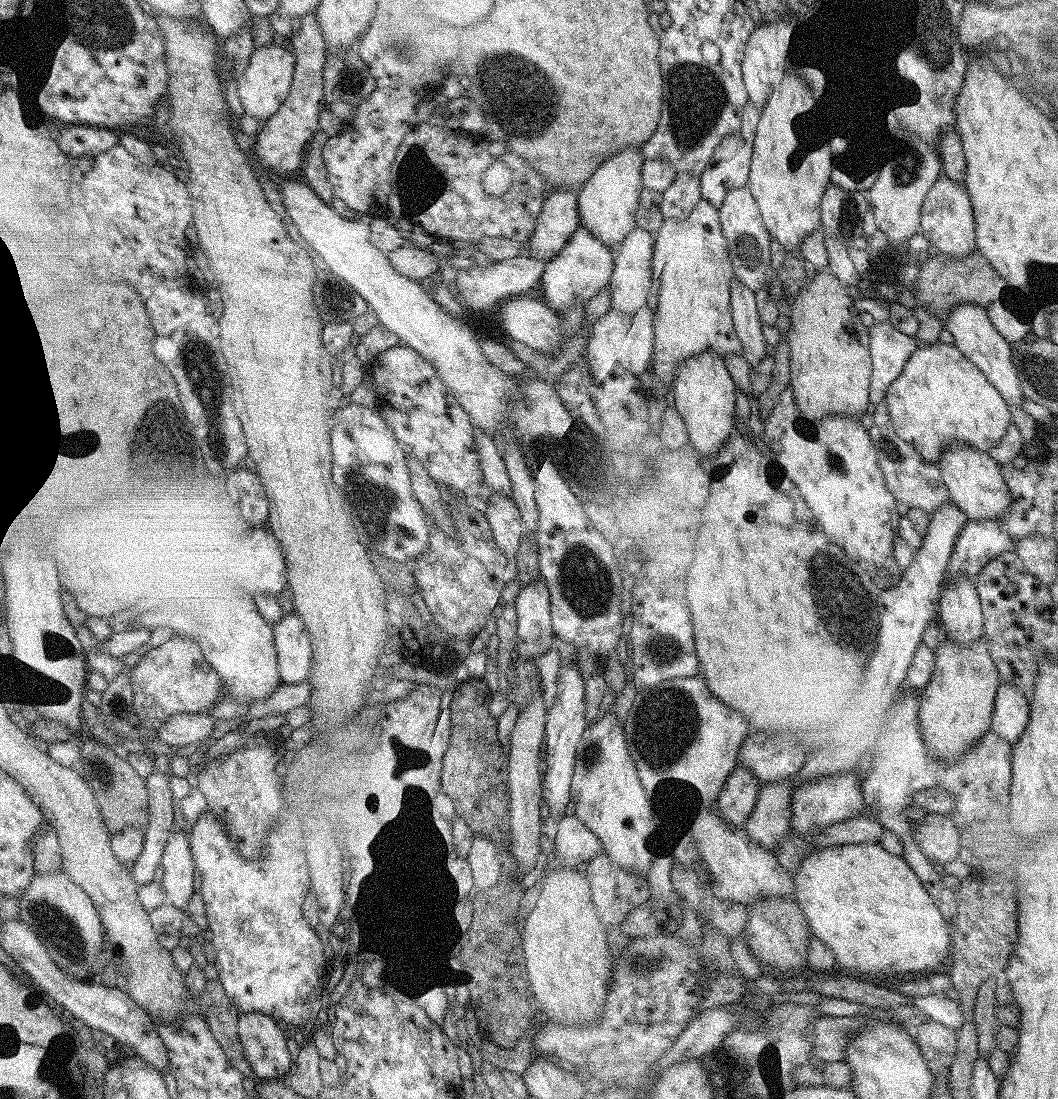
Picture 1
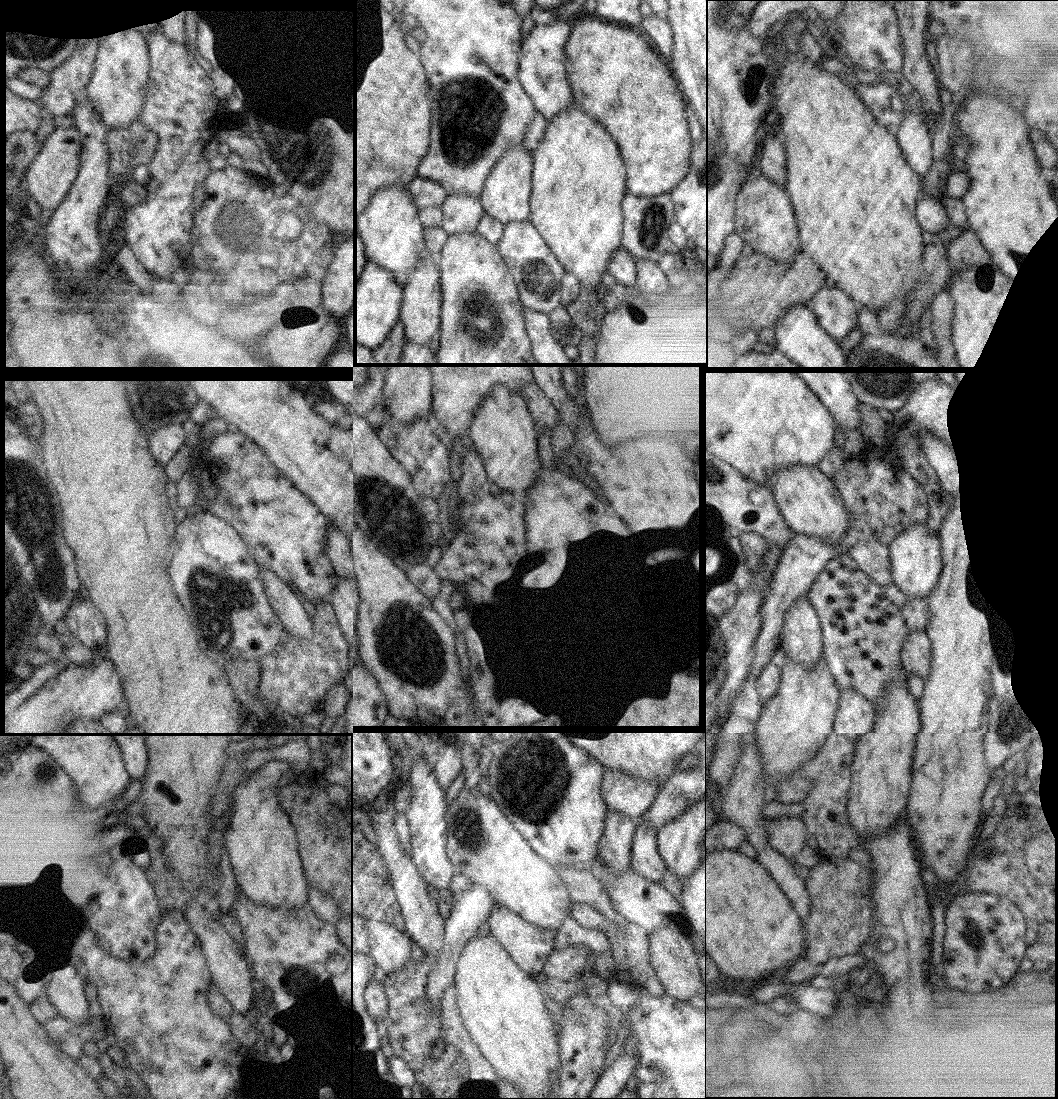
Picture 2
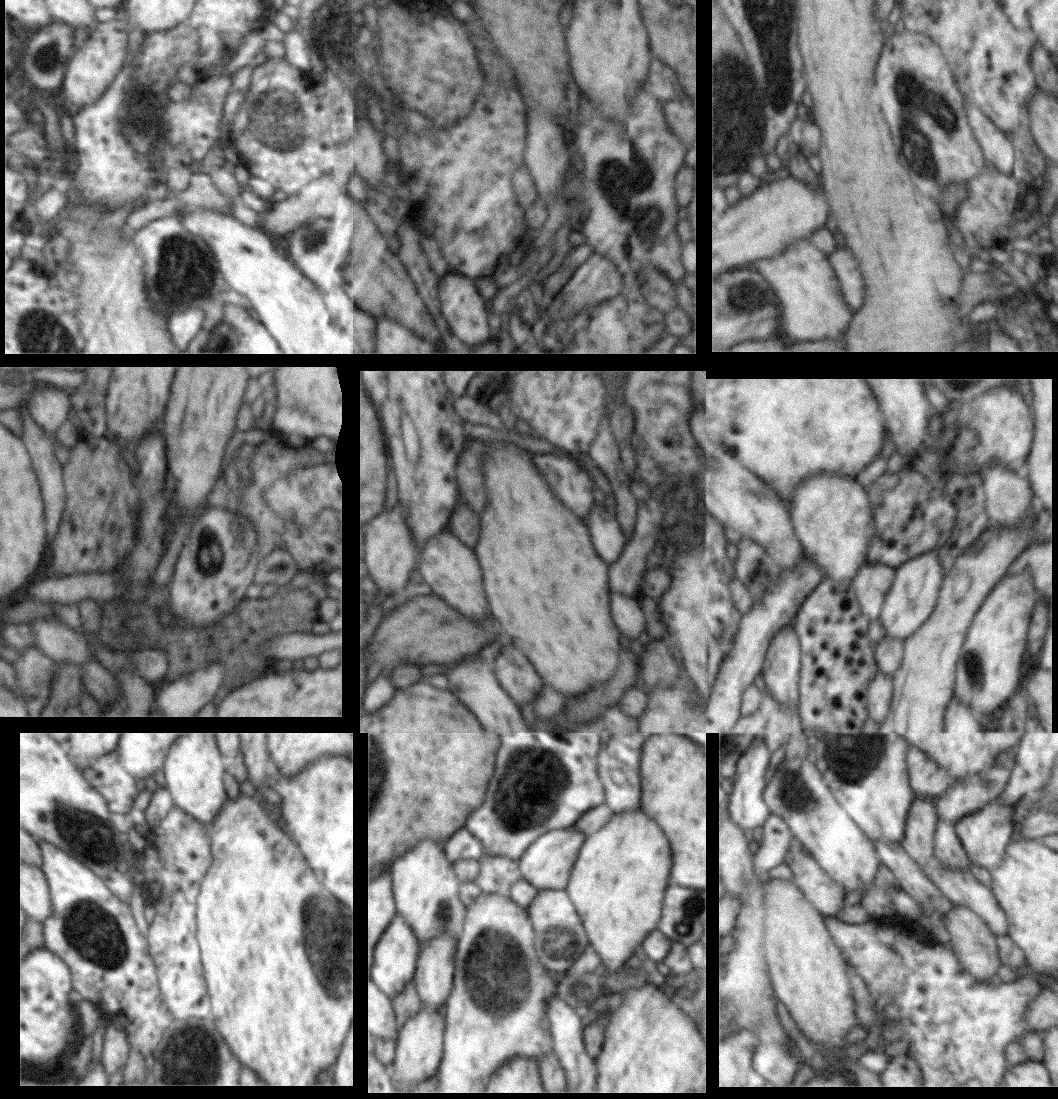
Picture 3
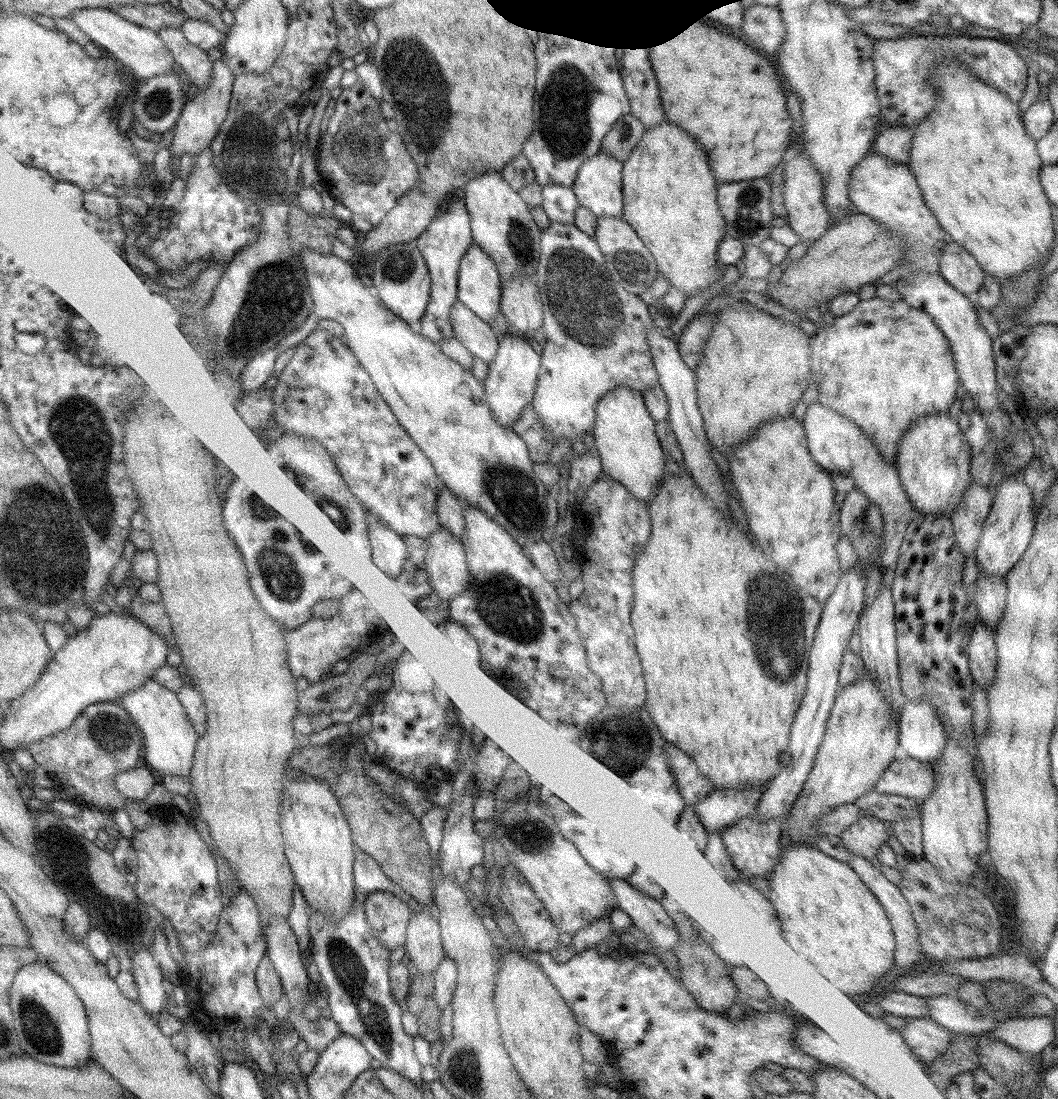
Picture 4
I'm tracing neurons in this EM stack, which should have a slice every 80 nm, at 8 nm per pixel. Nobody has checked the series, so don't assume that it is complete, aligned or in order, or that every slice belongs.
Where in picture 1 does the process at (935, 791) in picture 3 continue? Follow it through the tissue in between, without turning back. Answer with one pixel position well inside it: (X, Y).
(772, 757)

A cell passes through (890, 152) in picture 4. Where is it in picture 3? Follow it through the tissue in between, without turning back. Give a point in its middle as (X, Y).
(465, 524)

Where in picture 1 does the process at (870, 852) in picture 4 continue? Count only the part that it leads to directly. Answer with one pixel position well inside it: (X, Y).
(937, 836)

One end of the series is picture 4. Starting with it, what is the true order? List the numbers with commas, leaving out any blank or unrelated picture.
4, 3, 2, 1

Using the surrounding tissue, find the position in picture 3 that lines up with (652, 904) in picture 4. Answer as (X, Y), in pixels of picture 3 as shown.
(924, 880)

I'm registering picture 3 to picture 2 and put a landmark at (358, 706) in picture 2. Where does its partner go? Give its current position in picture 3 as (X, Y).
(44, 979)

